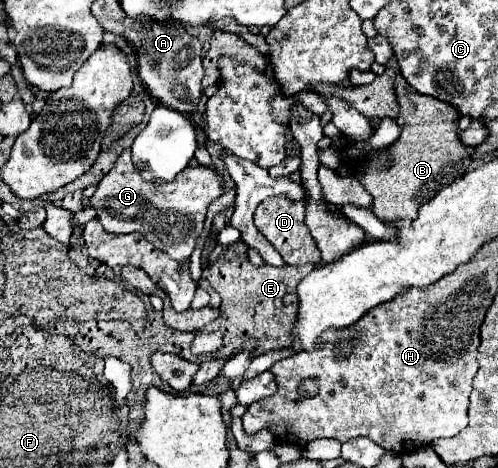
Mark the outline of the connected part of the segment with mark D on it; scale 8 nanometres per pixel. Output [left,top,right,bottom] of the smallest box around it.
[255,197,321,265]

